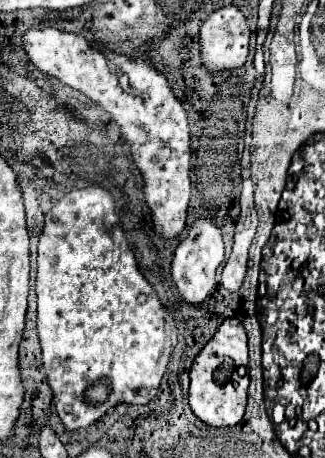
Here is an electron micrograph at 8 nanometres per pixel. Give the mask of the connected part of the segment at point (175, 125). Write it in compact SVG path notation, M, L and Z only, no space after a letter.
M54 27L28 29L22 37L22 47L38 71L84 93L112 117L130 143L134 163L142 173L144 197L152 211L152 229L162 239L178 237L186 227L186 209L192 191L190 131L186 111L174 97L166 77L144 59L108 55L106 49L94 49L86 41L78 41L78 35Z

